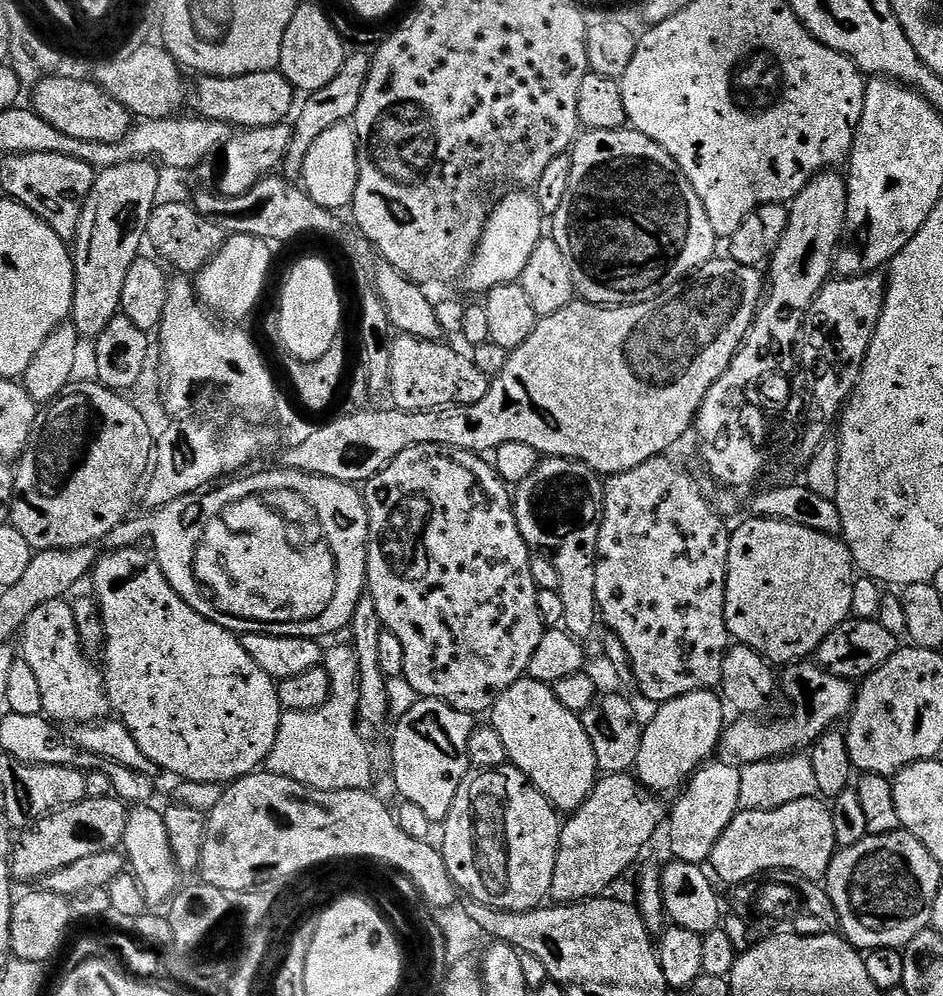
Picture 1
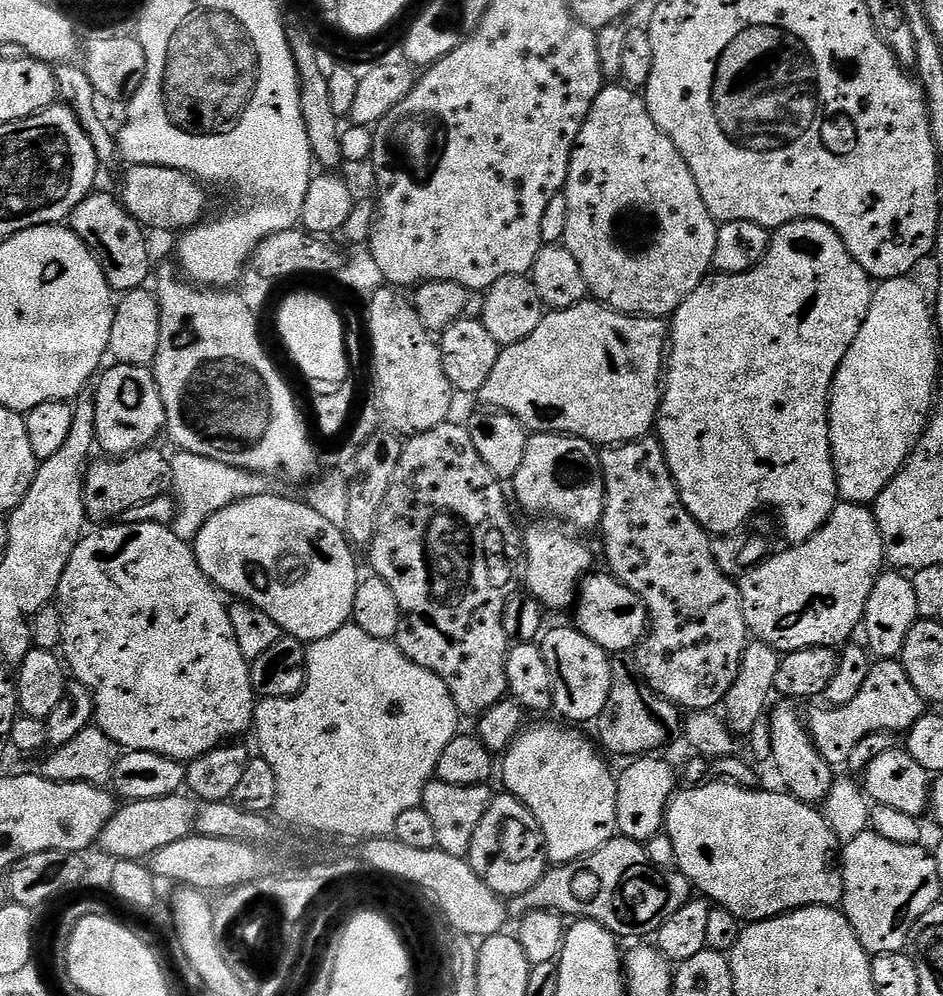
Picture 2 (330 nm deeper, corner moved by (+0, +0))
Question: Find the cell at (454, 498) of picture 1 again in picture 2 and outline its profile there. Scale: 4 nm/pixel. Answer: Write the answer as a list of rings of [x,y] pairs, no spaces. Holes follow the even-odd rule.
[[[452,423],[439,424],[434,426],[434,430],[426,430],[422,434],[403,441],[397,469],[394,470],[393,480],[390,482],[389,489],[386,490],[385,502],[382,504],[381,513],[378,514],[377,530],[366,553],[372,559],[371,571],[382,577],[386,586],[390,586],[390,590],[394,590],[394,594],[398,594],[401,618],[400,632],[396,635],[395,643],[402,650],[402,654],[410,662],[438,674],[438,678],[442,678],[442,682],[446,682],[446,690],[450,690],[450,698],[454,698],[454,706],[460,712],[461,717],[479,718],[508,696],[506,658],[510,641],[506,634],[506,626],[503,625],[503,618],[507,600],[521,587],[522,565],[525,563],[526,557],[521,529],[516,529],[516,524],[512,521],[511,514],[508,513],[510,496],[505,485],[492,473],[490,466],[486,466],[486,462],[482,462],[478,450],[474,450],[474,438],[470,438],[467,427],[463,423]]]

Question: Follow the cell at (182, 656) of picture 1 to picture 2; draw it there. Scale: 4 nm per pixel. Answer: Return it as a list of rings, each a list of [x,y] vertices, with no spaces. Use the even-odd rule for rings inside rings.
[[[112,522],[97,528],[100,528],[97,532],[89,531],[77,542],[74,554],[70,554],[70,562],[62,574],[58,593],[58,607],[64,623],[62,659],[74,679],[92,692],[96,707],[95,723],[121,749],[153,752],[181,762],[198,758],[233,738],[240,738],[247,728],[249,731],[253,727],[256,719],[258,697],[252,688],[250,662],[242,650],[238,650],[238,638],[234,638],[234,626],[230,626],[229,605],[224,604],[225,597],[220,589],[210,582],[210,578],[206,578],[206,574],[202,574],[193,545],[180,538],[167,524],[126,525]]]

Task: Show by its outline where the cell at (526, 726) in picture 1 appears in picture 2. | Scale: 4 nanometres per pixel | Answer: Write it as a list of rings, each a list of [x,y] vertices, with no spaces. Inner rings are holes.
[[[536,724],[533,728],[525,727],[519,733],[515,740],[508,745],[506,751],[503,753],[504,764],[502,760],[502,772],[504,768],[504,784],[507,795],[515,796],[530,810],[530,814],[534,814],[534,818],[538,822],[538,826],[544,835],[544,851],[548,853],[548,859],[553,865],[569,864],[575,860],[581,860],[583,856],[589,856],[594,850],[598,850],[606,842],[610,842],[612,837],[617,835],[616,826],[616,784],[617,777],[608,769],[609,761],[598,751],[597,745],[591,739],[587,740],[583,736],[583,731],[577,730],[572,726],[564,726],[568,728],[559,728],[556,724]]]

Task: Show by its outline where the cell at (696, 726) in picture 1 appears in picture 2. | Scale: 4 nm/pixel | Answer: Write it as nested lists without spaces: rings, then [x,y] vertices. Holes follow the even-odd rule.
[[[643,756],[631,761],[616,784],[616,826],[619,835],[628,840],[646,844],[650,838],[661,833],[667,805],[675,795],[676,774],[673,768],[658,756]]]

